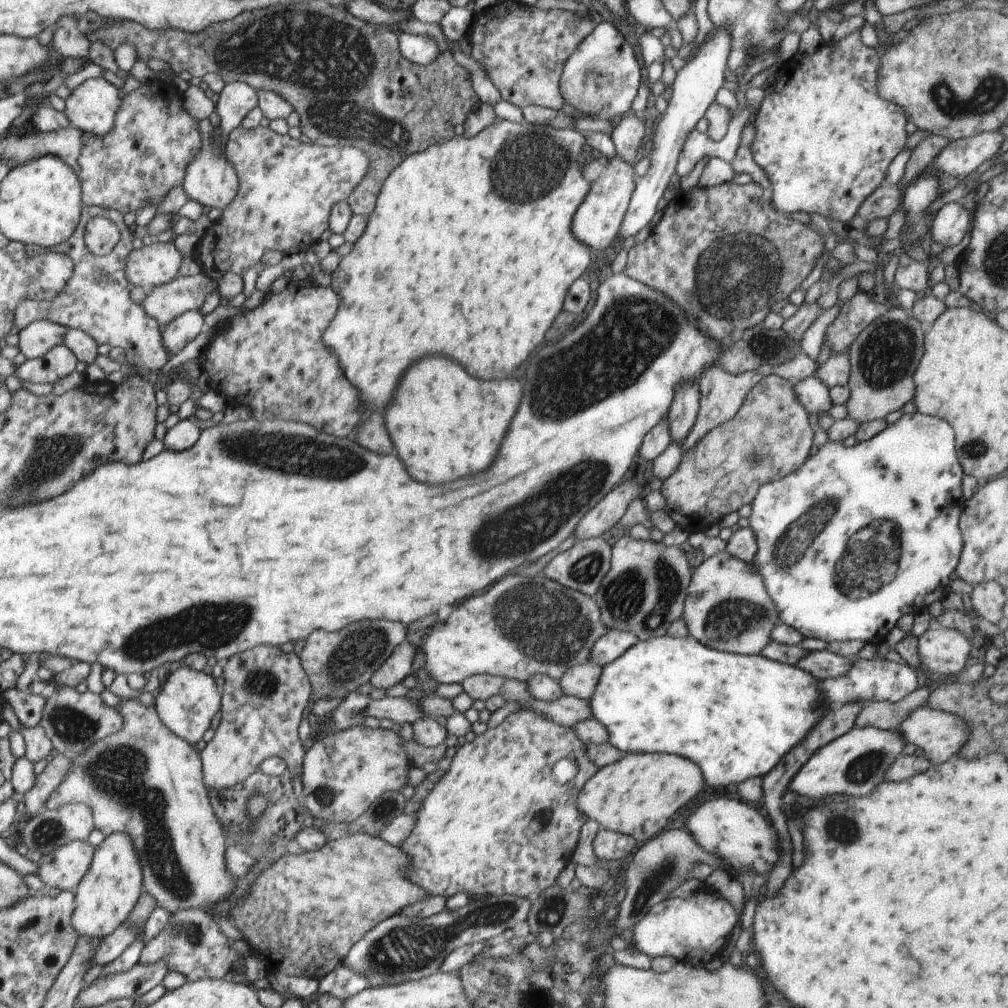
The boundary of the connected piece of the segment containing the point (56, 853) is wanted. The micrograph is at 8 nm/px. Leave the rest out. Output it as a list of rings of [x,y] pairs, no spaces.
[[[86,841],[62,845],[40,861],[38,876],[48,891],[74,891],[92,869],[94,848]]]

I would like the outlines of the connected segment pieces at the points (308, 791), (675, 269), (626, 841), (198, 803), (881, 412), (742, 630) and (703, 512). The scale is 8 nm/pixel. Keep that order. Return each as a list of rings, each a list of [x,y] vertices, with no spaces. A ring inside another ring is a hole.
[[[364,724],[321,737],[305,751],[300,774],[303,784],[302,803],[309,816],[316,816],[329,823],[350,824],[362,816],[381,794],[404,788],[408,784],[408,772],[413,767],[412,760],[408,759],[404,751],[404,742],[402,736],[394,730],[371,728]]]
[[[730,181],[708,188],[696,186],[689,191],[681,190],[678,196],[668,202],[664,215],[651,230],[651,235],[643,243],[638,243],[628,251],[628,259],[623,272],[626,273],[626,276],[643,282],[646,286],[658,289],[670,297],[676,304],[679,304],[691,324],[699,328],[705,335],[711,336],[718,342],[727,342],[740,330],[762,322],[767,313],[771,312],[770,307],[775,301],[786,300],[792,291],[800,287],[804,279],[808,278],[816,261],[820,259],[817,255],[822,252],[822,244],[822,235],[814,227],[800,223],[794,217],[778,212],[772,200],[768,200],[764,196],[764,188],[759,183],[752,181],[745,185],[738,185]]]
[[[600,828],[593,842],[593,849],[600,860],[622,860],[632,853],[636,841],[633,836]]]
[[[122,699],[121,706],[116,707],[119,713],[122,713],[124,727],[122,727],[116,734],[107,736],[98,742],[83,750],[78,756],[74,757],[73,765],[67,774],[67,777],[54,789],[54,792],[49,797],[44,808],[56,810],[60,806],[66,806],[70,803],[84,803],[93,810],[93,823],[96,829],[103,832],[105,836],[111,835],[115,832],[127,832],[133,839],[136,845],[140,859],[144,865],[144,892],[151,894],[160,906],[167,910],[168,914],[174,914],[178,911],[188,909],[202,909],[204,911],[213,911],[214,904],[222,900],[226,900],[234,889],[236,888],[237,878],[227,869],[226,860],[224,860],[224,850],[226,850],[226,839],[224,836],[216,816],[214,816],[211,798],[208,798],[209,792],[206,792],[206,786],[202,780],[202,764],[200,764],[200,756],[198,752],[186,744],[186,740],[178,737],[170,728],[161,720],[160,714],[157,712],[156,706],[150,707],[142,706],[138,700]]]
[[[892,305],[882,316],[862,330],[848,350],[851,372],[847,386],[851,393],[846,402],[848,410],[846,418],[852,419],[858,425],[876,419],[884,419],[887,414],[900,410],[904,404],[915,397],[913,374],[918,368],[924,352],[925,334],[926,328],[921,322],[910,316],[902,307],[895,305]]]
[[[728,551],[718,552],[708,557],[691,571],[691,581],[687,588],[682,619],[688,627],[690,636],[703,645],[711,649],[741,655],[759,655],[762,649],[772,641],[771,634],[774,627],[782,623],[759,568],[754,562],[744,562],[732,556]]]
[[[768,375],[763,379],[760,379],[758,384],[755,384],[754,388],[751,388],[750,392],[747,392],[743,405],[738,409],[737,415],[732,420],[726,421],[724,424],[712,429],[708,434],[702,437],[702,440],[698,441],[698,444],[694,446],[694,448],[690,450],[687,455],[682,457],[681,463],[678,465],[676,472],[674,472],[672,476],[669,476],[661,486],[662,494],[667,500],[667,506],[664,508],[664,510],[671,516],[676,525],[679,525],[682,528],[690,526],[688,522],[689,518],[700,518],[700,520],[696,520],[696,524],[698,524],[698,526],[700,526],[700,524],[704,524],[704,526],[708,526],[708,524],[716,524],[716,522],[721,520],[720,518],[723,518],[726,514],[738,511],[738,509],[741,506],[744,506],[744,504],[752,504],[757,492],[759,491],[759,488],[763,484],[774,481],[776,478],[785,477],[788,473],[799,469],[805,460],[809,458],[813,451],[815,432],[813,431],[812,426],[810,426],[810,420],[808,419],[809,414],[797,399],[796,393],[794,392],[794,387],[793,382],[774,375]],[[774,449],[778,450],[778,452],[776,451],[776,472],[772,470],[772,464],[768,462],[768,460],[765,462],[760,461],[760,458],[762,458],[760,455],[767,456],[765,450],[770,452],[770,450]]]

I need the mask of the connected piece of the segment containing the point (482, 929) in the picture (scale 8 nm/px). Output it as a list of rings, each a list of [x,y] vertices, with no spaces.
[[[504,893],[470,900],[467,905],[456,910],[444,907],[442,911],[426,918],[420,918],[419,915],[407,916],[404,913],[396,913],[366,932],[348,951],[342,964],[355,973],[364,975],[367,978],[367,988],[399,985],[406,981],[420,980],[438,972],[445,958],[454,952],[454,949],[485,942],[494,936],[500,936],[502,932],[508,935],[515,924],[526,920],[531,904],[532,900],[530,899]]]

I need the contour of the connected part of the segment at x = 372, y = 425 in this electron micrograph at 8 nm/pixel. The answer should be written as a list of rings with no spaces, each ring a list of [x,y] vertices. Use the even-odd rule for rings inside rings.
[[[372,411],[360,425],[357,432],[357,442],[364,448],[378,452],[378,454],[390,454],[394,450],[390,435],[384,428],[382,414],[378,411]]]

